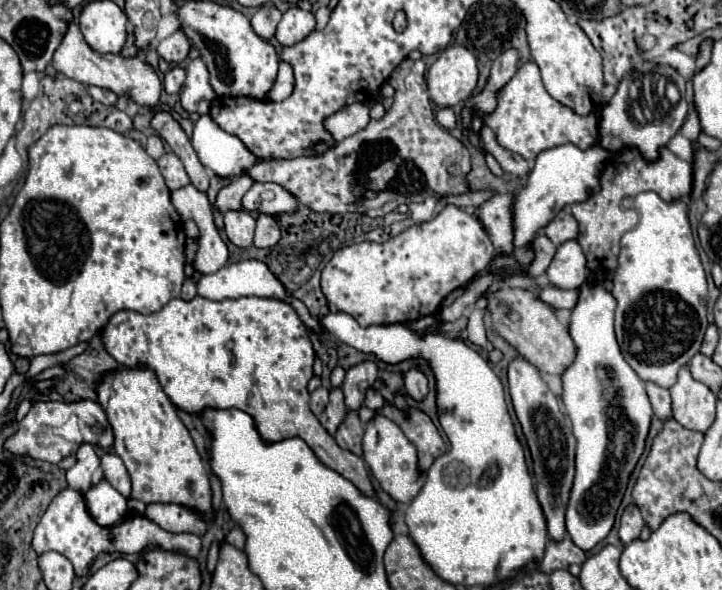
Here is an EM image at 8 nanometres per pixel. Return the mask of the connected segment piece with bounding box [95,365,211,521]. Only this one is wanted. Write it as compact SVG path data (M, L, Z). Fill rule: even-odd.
M145 365L137 367L117 367L111 373L105 373L101 381L97 383L97 403L107 413L107 419L113 429L113 449L123 459L129 475L131 475L131 499L139 499L143 503L177 503L187 505L191 509L197 509L203 513L205 521L209 521L211 515L211 487L207 479L205 465L195 449L195 443L185 429L183 421L179 419L173 403L165 395L157 375L153 369Z

